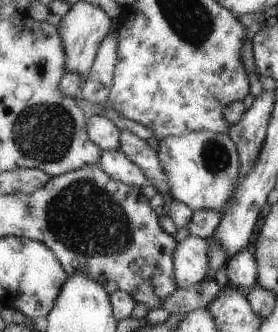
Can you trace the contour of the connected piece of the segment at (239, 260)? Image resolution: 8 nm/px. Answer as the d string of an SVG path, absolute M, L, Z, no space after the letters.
M247 248L239 250L226 260L224 266L228 282L235 288L251 288L256 285L257 265Z

